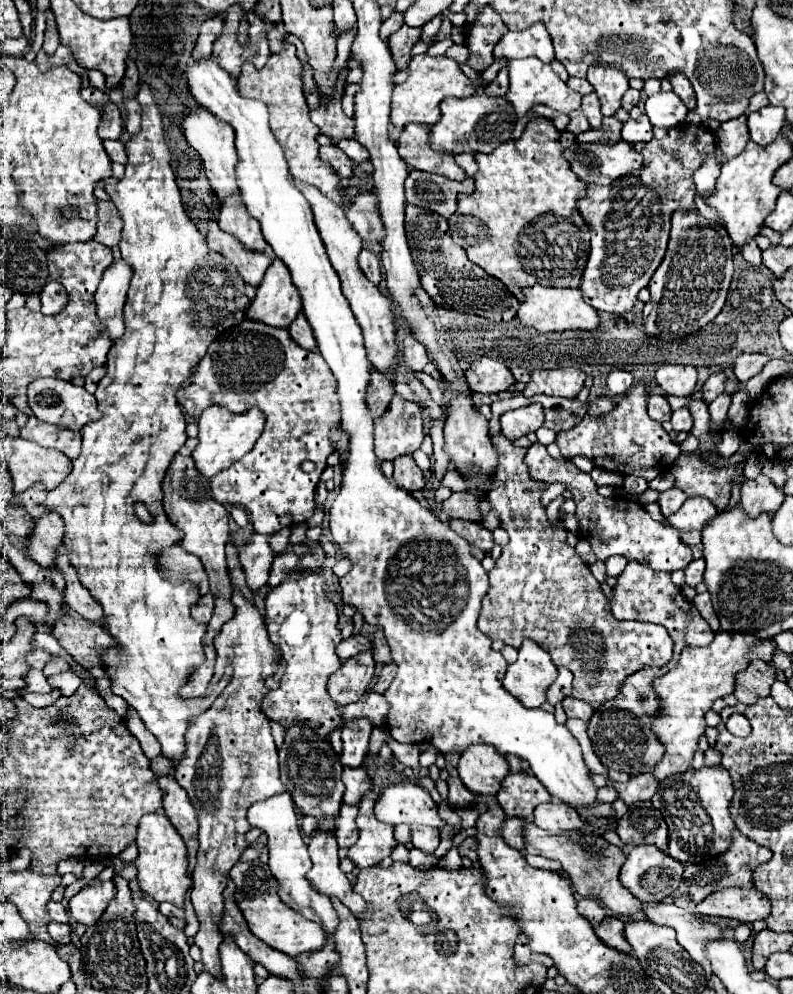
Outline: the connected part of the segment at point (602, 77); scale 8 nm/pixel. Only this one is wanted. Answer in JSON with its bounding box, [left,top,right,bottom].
[587,66,629,116]

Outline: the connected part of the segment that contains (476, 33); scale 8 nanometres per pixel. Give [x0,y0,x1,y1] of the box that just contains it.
[465,6,507,70]

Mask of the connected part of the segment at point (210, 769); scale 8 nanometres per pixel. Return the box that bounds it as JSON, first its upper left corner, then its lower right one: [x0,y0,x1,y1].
[175,590,285,976]

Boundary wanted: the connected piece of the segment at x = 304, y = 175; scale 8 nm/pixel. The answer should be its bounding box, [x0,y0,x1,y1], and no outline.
[237,44,345,204]

